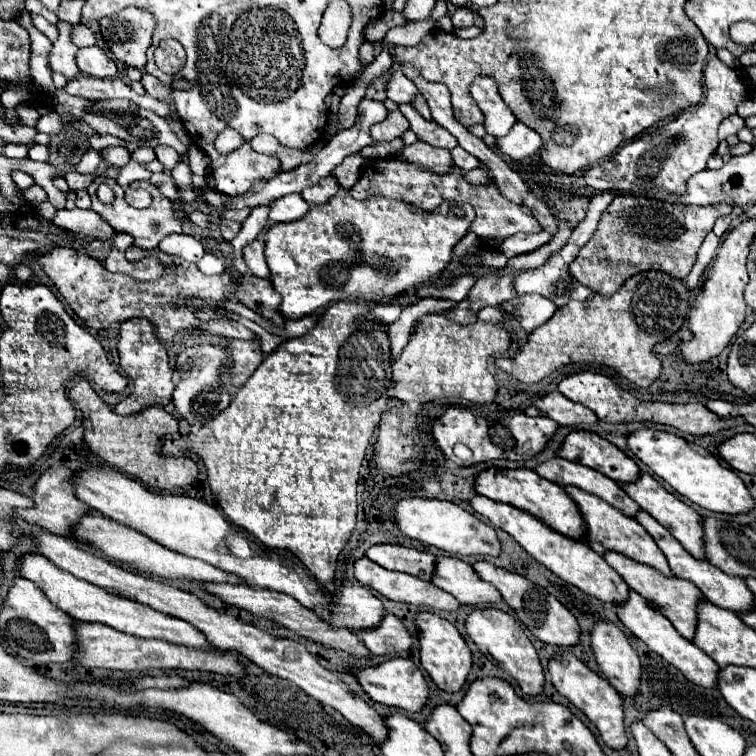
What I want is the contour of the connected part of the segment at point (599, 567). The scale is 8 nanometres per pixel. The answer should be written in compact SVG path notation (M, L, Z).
M475 494L469 500L471 508L475 512L479 512L481 516L485 516L487 520L491 520L491 524L495 528L501 528L503 532L511 534L537 562L541 562L543 566L547 566L551 572L555 572L559 578L563 578L565 582L581 588L585 594L591 594L603 602L611 602L617 604L621 600L627 598L629 586L621 580L621 576L603 560L601 554L593 552L585 542L581 540L573 540L569 536L563 536L559 532L555 532L553 528L549 528L547 524L543 524L539 518L535 518L533 514L525 514L523 510L511 506L511 504L503 504L503 502L493 502L485 496Z

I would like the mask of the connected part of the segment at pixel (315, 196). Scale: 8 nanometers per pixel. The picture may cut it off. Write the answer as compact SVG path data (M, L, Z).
M329 174L329 176L325 176L325 180L319 180L313 188L305 188L305 192L301 192L301 196L309 204L325 204L337 192L339 192L339 182L333 174Z

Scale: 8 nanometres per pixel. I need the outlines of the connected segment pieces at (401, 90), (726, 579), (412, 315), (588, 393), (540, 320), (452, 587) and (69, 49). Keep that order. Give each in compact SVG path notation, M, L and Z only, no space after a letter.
M395 62L389 70L389 76L387 76L387 82L385 82L385 90L387 90L387 98L395 100L397 104L403 104L403 102L411 102L415 98L415 94L419 92L417 86L413 84L413 80L409 80L401 66Z
M639 510L637 516L635 516L635 520L637 520L637 522L649 532L649 536L657 542L657 546L661 548L661 552L665 554L665 558L667 558L667 562L669 562L669 566L671 566L671 572L673 572L675 576L679 576L679 578L685 578L685 580L693 582L709 602L719 604L721 608L733 610L733 612L737 612L737 614L739 614L739 612L747 612L747 610L753 606L753 592L749 592L749 588L747 588L747 584L745 584L743 578L729 576L729 574L721 572L717 566L709 564L707 560L697 560L697 558L693 558L689 552L685 552L685 548L681 548L681 544L677 544L677 540L673 540L673 536L671 536L661 524L657 524L657 520L653 520L653 516L649 516L649 512Z
M423 298L411 306L407 306L399 320L389 324L389 338L391 338L391 354L393 358L397 358L403 350L403 346L407 344L409 340L409 334L415 326L415 322L427 314L427 312L433 312L433 310L447 310L447 308L453 308L455 302L453 300L443 300L443 298Z
M581 370L581 372L565 376L559 382L557 390L565 398L591 408L597 414L597 418L605 420L605 422L655 422L655 424L675 426L675 428L679 428L683 432L689 432L693 436L713 434L713 432L737 426L735 418L719 418L717 414L707 410L701 402L697 402L697 404L669 404L669 402L643 402L643 400L637 400L627 388L617 386L613 378L609 378L605 374L599 374L599 372L593 372L593 370Z
M523 296L519 298L521 308L511 308L511 302L501 304L507 312L515 314L517 320L521 322L525 332L533 332L541 324L545 324L557 310L557 306L551 300L545 300L543 296Z
M439 556L435 560L431 582L453 594L461 604L489 604L501 600L501 594L491 584L479 580L471 564L453 556Z
M57 22L57 28L59 28L59 40L53 44L53 50L51 50L51 56L49 56L49 64L51 64L51 70L61 72L69 80L73 80L79 74L77 62L75 62L79 46L75 46L71 42L73 24Z

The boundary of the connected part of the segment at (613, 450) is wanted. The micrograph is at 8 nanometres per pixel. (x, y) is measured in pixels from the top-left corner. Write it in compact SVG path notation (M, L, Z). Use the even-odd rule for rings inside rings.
M573 430L565 438L557 454L565 460L573 460L599 470L601 474L617 482L633 482L639 476L639 466L635 464L635 460L595 432Z

